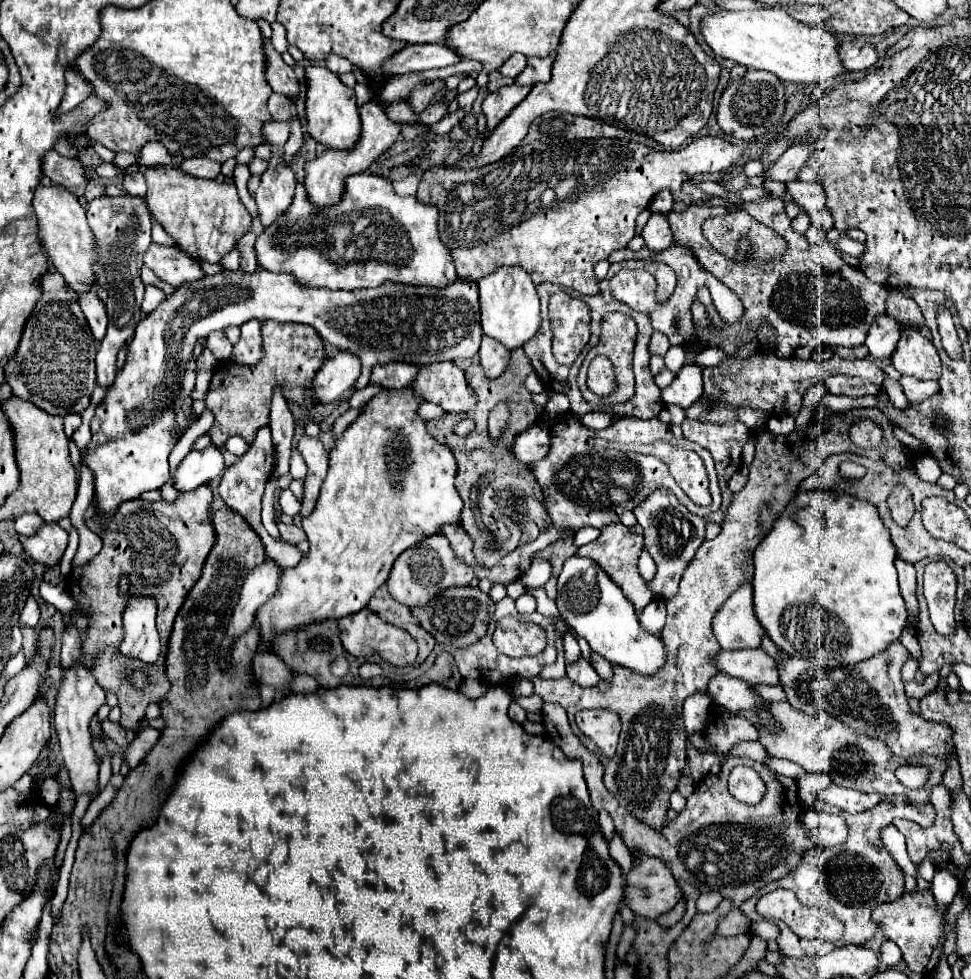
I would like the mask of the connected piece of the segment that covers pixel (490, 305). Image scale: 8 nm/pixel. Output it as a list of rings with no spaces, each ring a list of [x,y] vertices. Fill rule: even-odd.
[[[499,267],[495,273],[483,277],[479,281],[479,297],[481,297],[481,325],[487,337],[493,337],[509,351],[523,347],[539,329],[541,313],[539,313],[539,297],[535,285],[527,273],[519,267]]]

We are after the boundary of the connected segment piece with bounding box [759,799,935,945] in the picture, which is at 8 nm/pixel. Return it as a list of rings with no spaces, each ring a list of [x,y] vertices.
[[[881,799],[873,809],[865,811],[865,813],[857,813],[857,815],[849,815],[831,805],[825,805],[823,809],[829,813],[843,815],[843,819],[849,825],[847,843],[839,845],[837,849],[819,847],[815,857],[811,857],[811,853],[807,853],[807,857],[803,857],[803,861],[797,865],[795,875],[789,873],[785,879],[773,881],[771,885],[763,887],[759,893],[765,895],[777,887],[791,889],[803,905],[831,909],[835,913],[835,917],[839,917],[839,921],[843,921],[845,935],[837,945],[865,945],[867,941],[871,941],[875,937],[875,933],[879,929],[879,925],[875,925],[871,921],[871,911],[879,903],[889,903],[889,901],[899,899],[903,895],[903,885],[905,885],[903,871],[897,865],[897,861],[891,856],[885,857],[889,853],[886,851],[885,845],[881,843],[881,837],[879,837],[881,829],[887,827],[895,817],[905,817],[923,827],[931,827],[935,821],[935,809],[933,809],[933,805],[891,803],[887,799]]]

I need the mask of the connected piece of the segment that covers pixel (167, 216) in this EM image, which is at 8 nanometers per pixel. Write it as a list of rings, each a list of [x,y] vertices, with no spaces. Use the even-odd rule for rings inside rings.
[[[149,167],[145,171],[145,179],[147,179],[145,203],[151,215],[175,239],[179,249],[183,249],[195,259],[219,263],[249,231],[253,223],[253,217],[239,201],[235,185],[197,179],[193,175],[183,173],[181,169],[169,167]]]

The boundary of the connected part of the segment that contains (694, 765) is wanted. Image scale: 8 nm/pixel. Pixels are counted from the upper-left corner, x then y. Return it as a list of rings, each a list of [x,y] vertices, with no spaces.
[[[687,743],[687,761],[689,761],[689,771],[691,771],[691,777],[695,781],[701,781],[703,775],[709,773],[711,765],[715,763],[723,763],[727,757],[715,757],[711,753],[703,753],[703,751],[697,751],[691,743]]]

